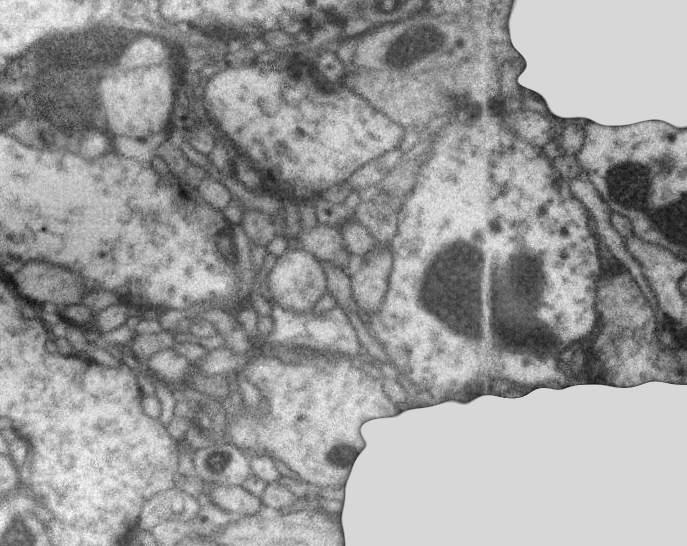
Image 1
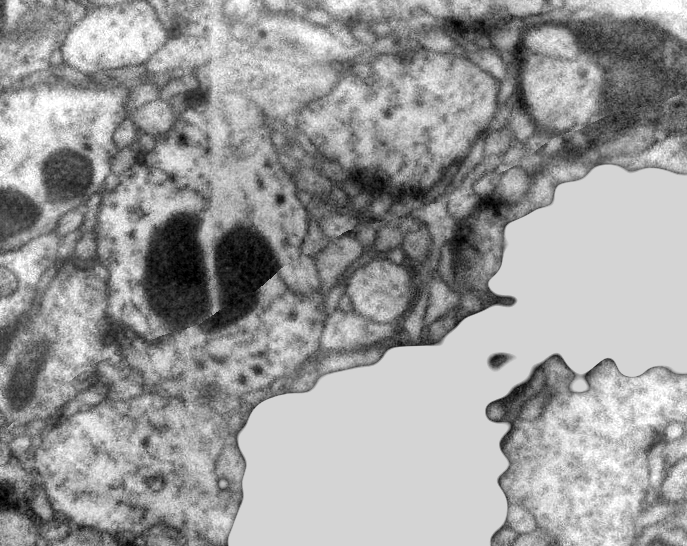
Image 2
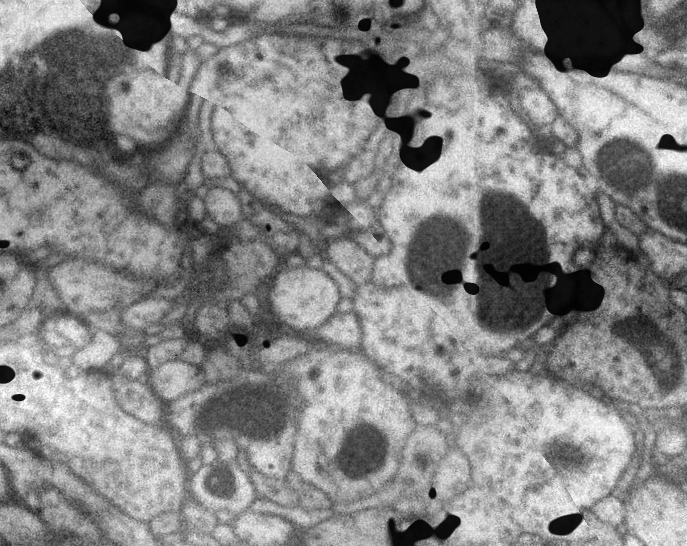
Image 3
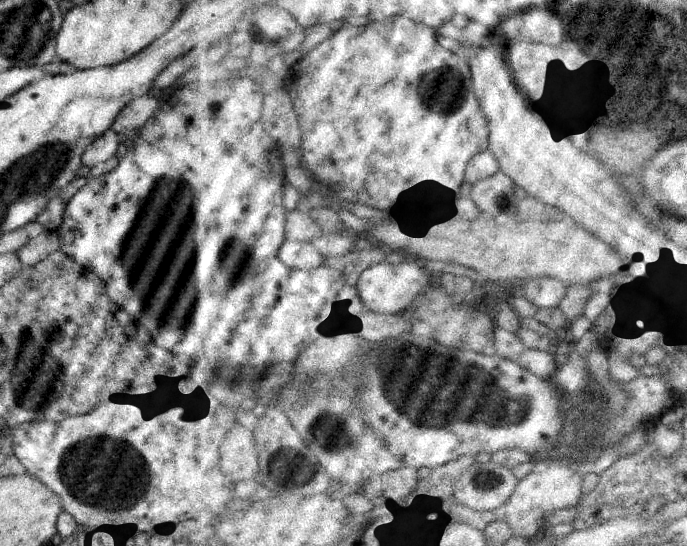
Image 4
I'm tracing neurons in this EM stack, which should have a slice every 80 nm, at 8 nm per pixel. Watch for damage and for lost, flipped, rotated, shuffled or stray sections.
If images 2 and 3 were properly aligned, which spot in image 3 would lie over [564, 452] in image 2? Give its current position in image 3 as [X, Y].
[122, 458]

